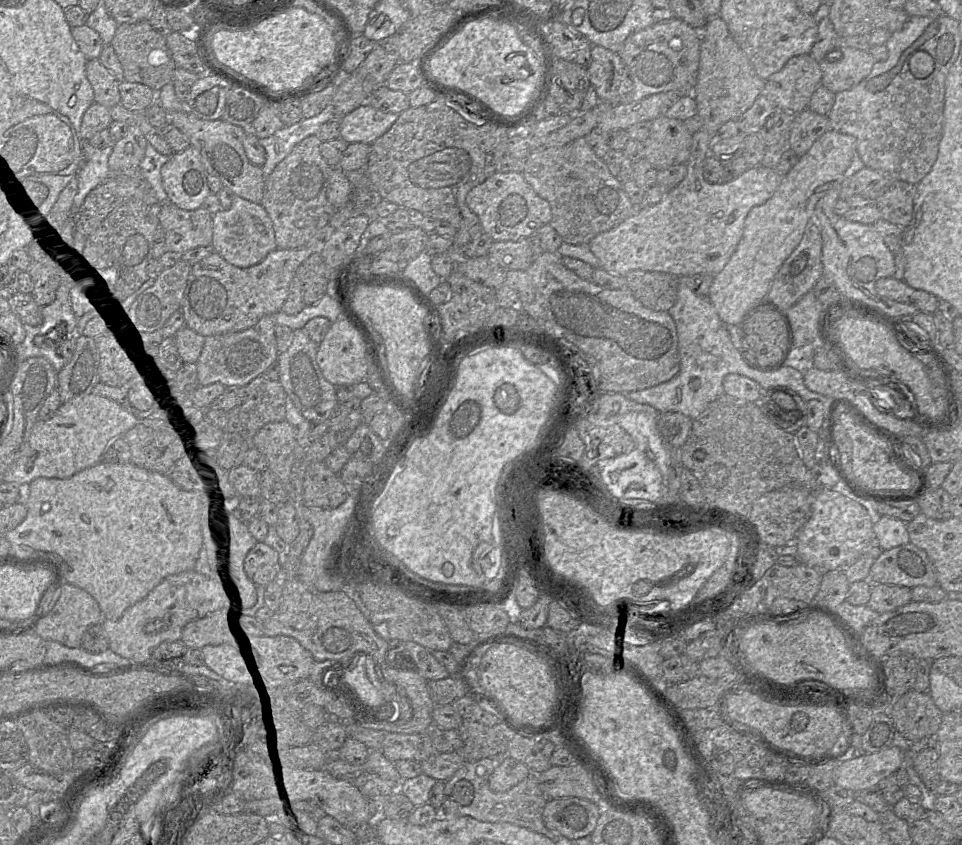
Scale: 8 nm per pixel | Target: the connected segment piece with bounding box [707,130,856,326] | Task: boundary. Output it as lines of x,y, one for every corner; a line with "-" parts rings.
834,130
824,133
810,150
785,176
773,196
760,206
752,208
744,221
742,238
725,267
713,277
707,298
726,326
738,326
757,303
765,300
770,286
784,261
800,243
806,229
813,222
817,202
832,188
839,186
845,172
856,156
856,139

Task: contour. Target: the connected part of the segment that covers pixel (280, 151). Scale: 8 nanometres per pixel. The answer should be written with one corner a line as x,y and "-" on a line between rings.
332,102
319,114
303,118
292,125
284,125
271,136
260,139
260,144
266,152
266,160
261,167
264,176
269,176
298,143
310,135
315,135
320,126
331,119
336,119

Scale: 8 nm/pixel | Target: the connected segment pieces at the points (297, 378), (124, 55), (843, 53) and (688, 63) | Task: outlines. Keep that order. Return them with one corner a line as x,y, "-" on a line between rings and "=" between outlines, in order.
303,328
294,330
289,348
279,353
277,359
279,382
297,410
310,422
328,421
338,405
335,386
323,377
316,361
318,345
309,338
=
148,21
118,24
109,44
114,49
123,69
123,80
148,86
156,93
168,83
173,83
175,61
166,43
166,36
155,31
=
840,44
833,51
840,52
836,61
823,60
819,63
822,70
821,85
833,93
851,89
871,72
876,60
868,52
=
679,18
668,21
654,22
650,26
632,33
616,52
621,57
631,79
631,89
626,94
624,101
639,101
647,96
666,92
668,94
692,94
696,84
700,61
701,33

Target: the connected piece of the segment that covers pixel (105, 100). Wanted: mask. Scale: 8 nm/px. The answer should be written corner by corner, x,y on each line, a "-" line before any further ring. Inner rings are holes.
98,59
88,60
85,70
93,89
94,102
107,108
120,104
120,81

